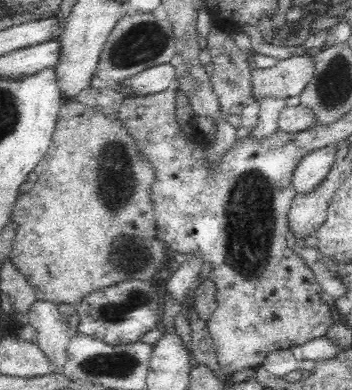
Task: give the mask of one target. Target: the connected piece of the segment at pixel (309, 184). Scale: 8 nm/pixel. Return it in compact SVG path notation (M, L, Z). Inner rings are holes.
M328 145L313 150L306 156L294 170L292 185L297 194L312 192L333 168L336 159L336 147Z

